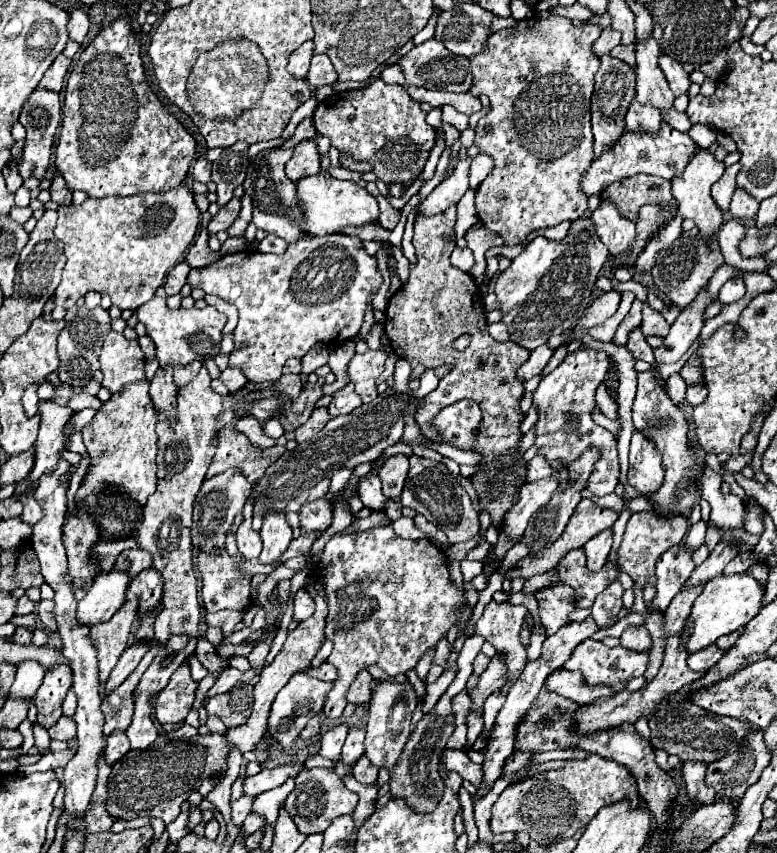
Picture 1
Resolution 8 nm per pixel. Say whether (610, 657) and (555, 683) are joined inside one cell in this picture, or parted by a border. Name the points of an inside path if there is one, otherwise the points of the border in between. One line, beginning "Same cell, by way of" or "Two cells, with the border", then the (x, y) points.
Two cells, with the border (563, 667), (569, 671), (581, 672), (584, 680), (590, 686), (604, 683), (611, 686), (612, 690), (617, 693)

